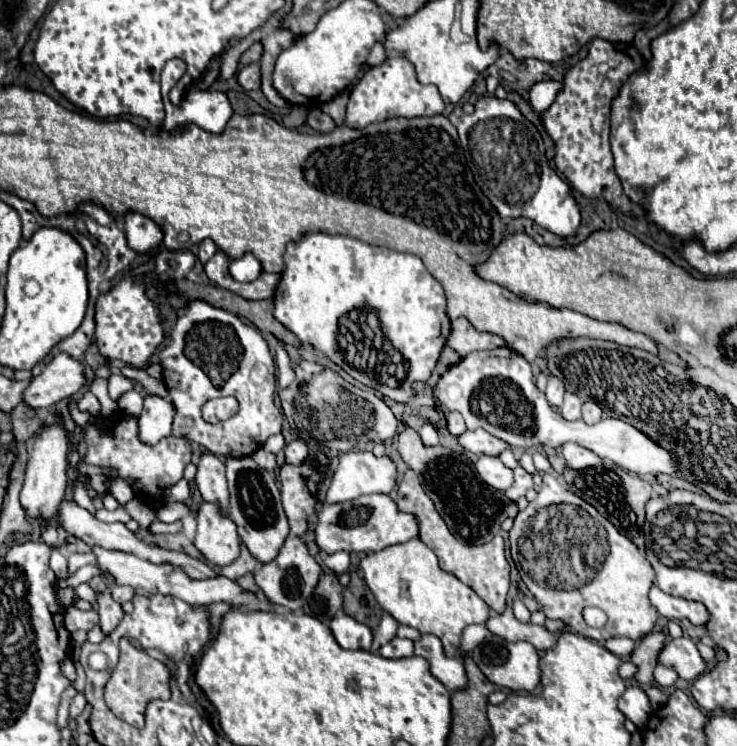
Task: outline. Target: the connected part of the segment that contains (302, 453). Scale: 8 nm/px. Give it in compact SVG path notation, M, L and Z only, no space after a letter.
M292 440L292 442L284 448L284 452L286 452L286 462L290 462L290 464L300 464L300 462L304 462L304 460L308 458L310 448L308 448L308 444L306 444L304 440Z

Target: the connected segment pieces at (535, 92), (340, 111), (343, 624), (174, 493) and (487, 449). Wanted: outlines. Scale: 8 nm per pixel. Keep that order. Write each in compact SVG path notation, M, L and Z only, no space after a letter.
M538 82L530 88L530 106L536 110L536 112L544 112L548 110L548 106L554 102L558 90L562 88L560 82Z
M348 90L346 92L342 92L342 94L338 94L336 98L332 98L330 102L326 102L324 106L322 106L322 110L340 126L342 122L344 122L344 108L346 108L346 104L348 104Z
M336 614L330 620L330 630L344 650L370 650L372 630L366 624L356 622L352 616Z
M182 478L176 486L172 486L170 490L166 490L166 500L168 502L176 502L176 500L188 500L192 496L192 488L190 482L186 478Z
M482 428L466 430L462 436L458 436L458 442L466 452L488 454L488 456L498 456L504 448L510 448L506 442L502 442L500 438L484 432Z

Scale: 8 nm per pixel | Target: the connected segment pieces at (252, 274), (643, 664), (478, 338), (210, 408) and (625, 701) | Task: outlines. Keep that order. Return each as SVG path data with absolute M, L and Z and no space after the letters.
M246 252L242 258L232 260L228 270L230 270L232 278L238 282L252 282L260 276L262 266L260 266L260 260L252 252Z
M650 632L636 646L636 650L630 656L630 662L634 662L638 666L638 672L634 676L636 682L652 684L652 680L654 680L652 672L654 672L654 668L658 664L656 656L660 654L660 648L664 648L664 644L666 644L666 636L662 632Z
M460 317L452 322L452 330L446 344L458 354L468 356L474 350L492 350L504 346L504 340L488 332L478 332L466 318Z
M222 396L216 400L208 400L208 404L204 404L204 408L202 408L202 416L210 424L218 424L218 422L230 420L236 414L236 408L238 408L238 404L236 404L234 396Z
M636 684L626 688L626 692L618 700L618 708L638 728L644 728L648 724L648 718L650 718L650 712L652 712L646 692Z

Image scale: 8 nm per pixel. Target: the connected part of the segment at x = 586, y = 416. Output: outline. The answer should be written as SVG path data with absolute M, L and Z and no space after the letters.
M586 402L582 406L582 420L588 424L596 424L602 418L602 408L596 402Z

